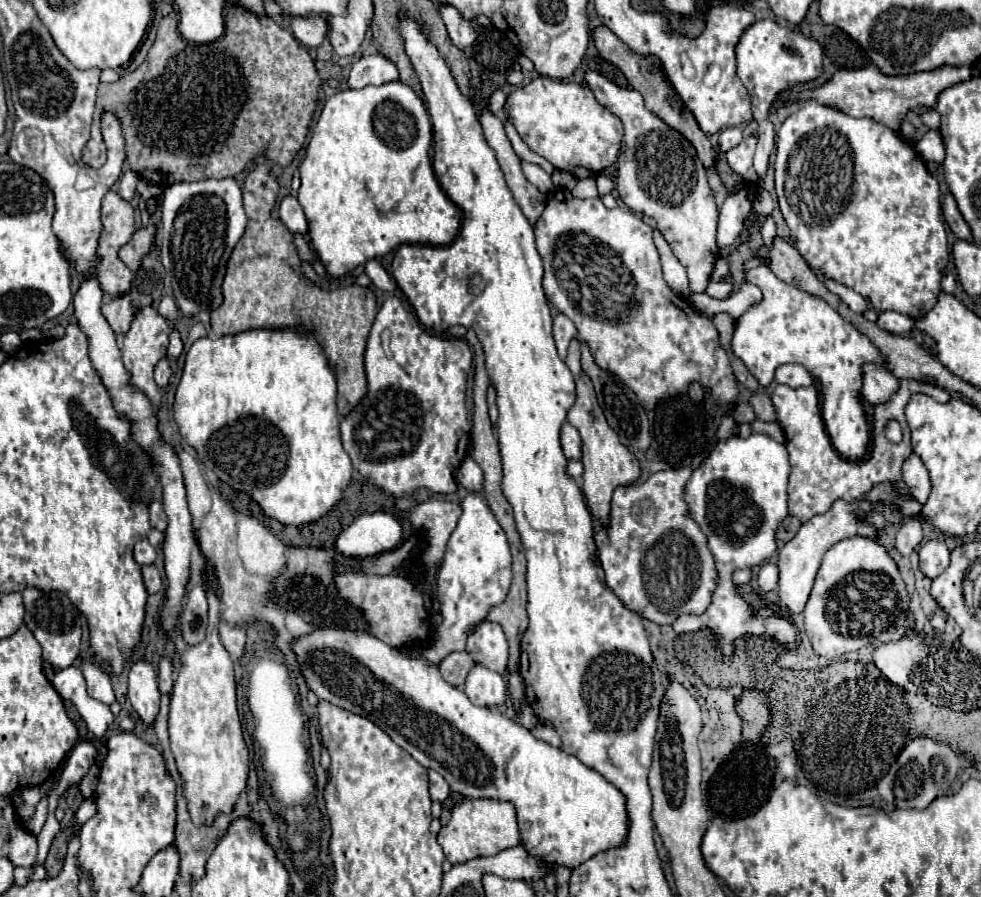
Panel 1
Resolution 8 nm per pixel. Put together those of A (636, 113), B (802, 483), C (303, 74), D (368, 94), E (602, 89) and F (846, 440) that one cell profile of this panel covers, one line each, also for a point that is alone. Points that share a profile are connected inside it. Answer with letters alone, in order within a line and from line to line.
A E
B
C
D
F

